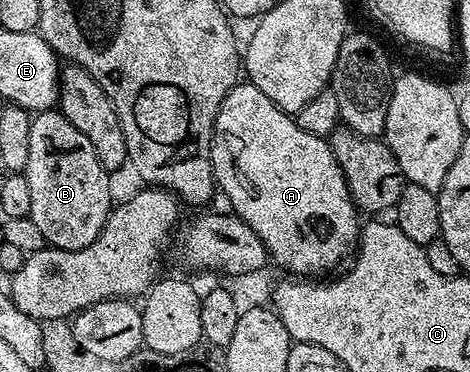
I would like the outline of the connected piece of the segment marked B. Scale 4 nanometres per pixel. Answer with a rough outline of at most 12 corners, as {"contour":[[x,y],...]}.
{"contour":[[58,110],[30,126],[30,216],[82,250],[114,207],[109,169]]}

